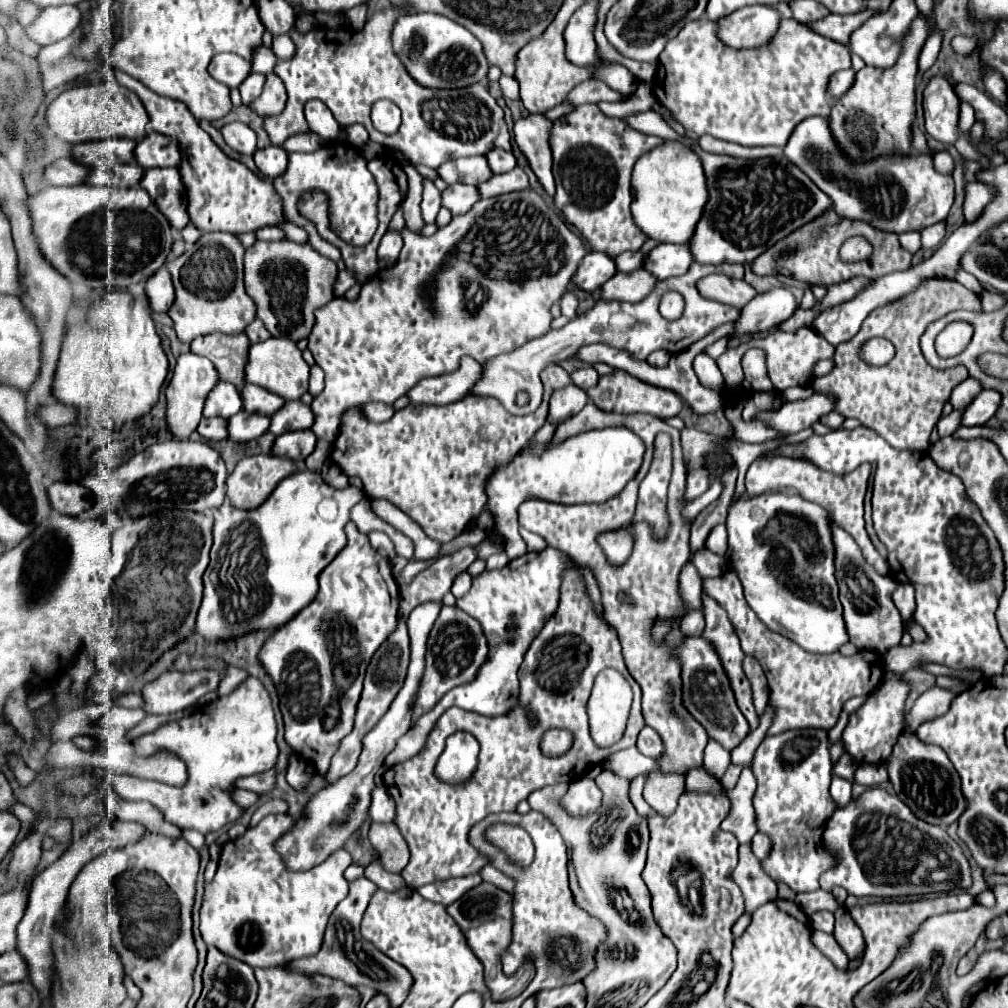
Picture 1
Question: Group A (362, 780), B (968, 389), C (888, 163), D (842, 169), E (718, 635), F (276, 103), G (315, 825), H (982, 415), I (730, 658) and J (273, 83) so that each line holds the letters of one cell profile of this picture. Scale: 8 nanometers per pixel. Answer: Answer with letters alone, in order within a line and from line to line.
A G
B
C D
E I
F J
H

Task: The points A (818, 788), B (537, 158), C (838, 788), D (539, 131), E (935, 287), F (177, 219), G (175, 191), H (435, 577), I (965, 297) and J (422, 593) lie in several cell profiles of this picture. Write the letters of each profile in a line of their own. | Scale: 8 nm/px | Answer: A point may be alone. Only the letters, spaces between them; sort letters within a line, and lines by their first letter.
A
B D
C
E I
F G
H J

